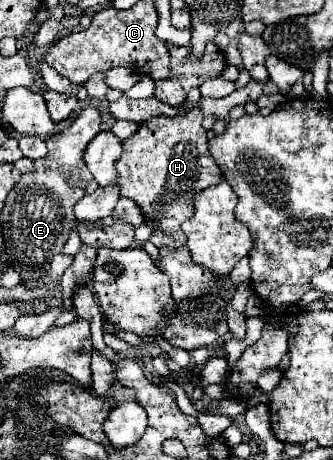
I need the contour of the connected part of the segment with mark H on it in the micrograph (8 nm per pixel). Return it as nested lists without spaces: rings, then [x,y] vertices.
[[[195,110],[195,114],[185,114],[183,118],[147,120],[131,138],[123,140],[123,154],[115,162],[121,196],[129,196],[139,202],[139,208],[147,218],[145,224],[153,228],[149,240],[157,248],[185,246],[181,224],[193,214],[195,194],[223,178],[207,150],[209,138],[201,120],[203,114],[199,114],[199,110]]]

